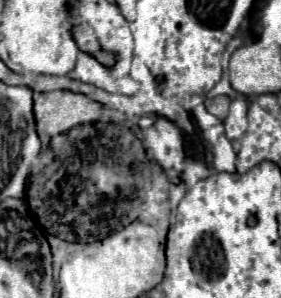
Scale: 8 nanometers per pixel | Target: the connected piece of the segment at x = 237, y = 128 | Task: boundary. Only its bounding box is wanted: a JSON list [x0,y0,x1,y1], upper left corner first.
[224,97,248,141]

